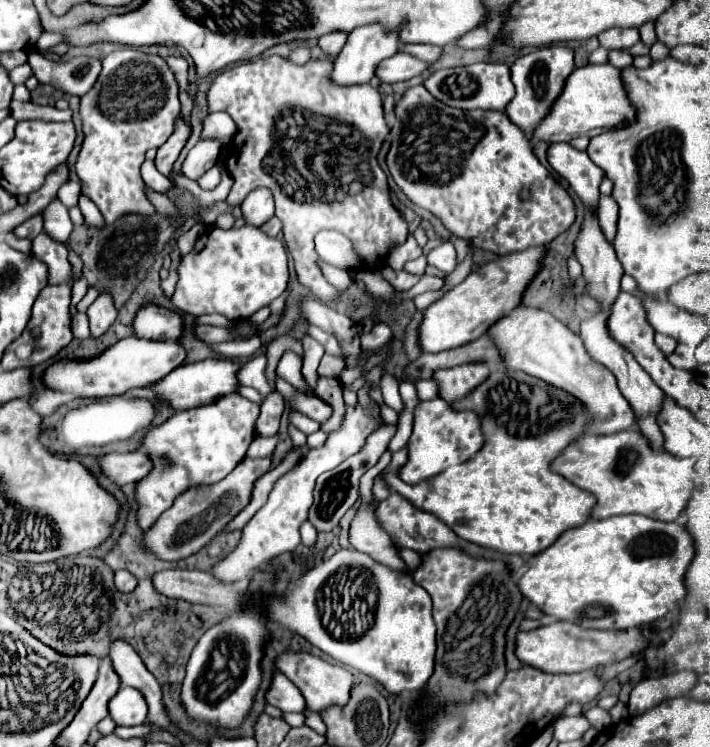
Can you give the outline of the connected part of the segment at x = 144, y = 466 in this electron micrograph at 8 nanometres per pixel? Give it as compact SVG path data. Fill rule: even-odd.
M133 451L133 453L109 453L99 457L99 467L107 479L111 479L115 485L127 485L137 483L145 473L149 473L149 457L145 451Z

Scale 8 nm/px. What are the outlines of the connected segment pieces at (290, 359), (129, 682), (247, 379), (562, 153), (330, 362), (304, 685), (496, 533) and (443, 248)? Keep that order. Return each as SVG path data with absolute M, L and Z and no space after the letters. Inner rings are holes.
M285 353L279 361L279 367L277 367L277 375L283 377L287 383L291 383L295 389L298 389L302 393L308 396L316 396L314 391L309 390L307 383L303 379L303 373L301 373L301 367L303 367L303 357L295 355L295 353Z
M115 639L111 643L109 657L113 661L113 667L115 667L117 675L121 677L121 685L135 687L143 693L143 697L149 705L151 721L157 723L157 725L163 725L165 729L175 731L169 725L169 719L167 719L163 703L161 703L161 687L155 681L155 677L145 669L145 665L143 665L141 657L137 655L137 651L129 643L125 643L123 639Z
M257 355L253 357L251 361L243 363L241 369L237 371L237 381L239 385L247 385L247 387L253 387L257 389L263 397L269 395L269 385L267 385L267 379L265 379L265 355Z
M553 143L547 149L547 161L563 179L569 181L571 189L587 207L597 207L599 185L605 173L589 159L587 151L579 151L569 143Z
M325 354L323 355L319 366L318 374L337 378L341 371L345 368L343 358L335 358Z
M285 653L277 659L277 667L301 689L301 693L305 695L307 707L313 713L321 713L329 707L345 707L345 703L355 687L355 677L347 669L343 669L339 665L331 665L309 653Z
M497 369L463 399L457 399L449 405L455 411L469 409L477 413L477 417L481 419L481 431L485 435L481 451L477 451L477 455L469 463L463 463L461 467L449 467L429 479L423 479L417 485L401 481L399 469L387 471L381 477L389 489L397 491L399 495L405 495L405 499L409 499L409 503L413 503L417 509L427 511L437 519L441 519L461 539L509 555L523 555L523 557L537 555L543 549L547 549L563 531L579 527L589 519L591 509L595 505L593 495L581 491L561 475L549 471L549 463L573 439L577 439L583 433L587 415L583 405L575 397L527 373Z
M445 241L427 255L427 261L429 261L429 265L435 265L439 271L449 275L457 267L457 251L449 241Z

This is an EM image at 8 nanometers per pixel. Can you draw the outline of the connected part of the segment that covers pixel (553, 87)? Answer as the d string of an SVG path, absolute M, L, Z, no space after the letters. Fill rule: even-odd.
M549 45L549 47L539 47L529 55L519 57L511 65L511 81L515 85L515 97L509 101L505 113L507 117L527 135L533 133L537 123L549 113L553 101L559 97L565 79L569 73L575 69L573 65L573 49L565 45Z

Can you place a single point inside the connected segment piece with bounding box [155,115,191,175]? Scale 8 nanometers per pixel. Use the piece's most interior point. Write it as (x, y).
(167, 154)

